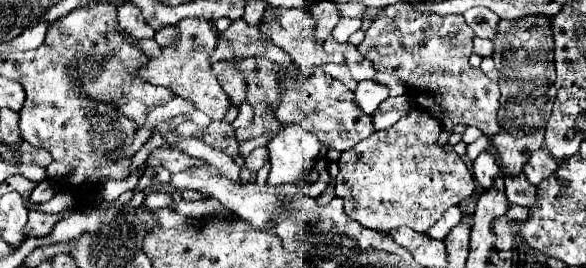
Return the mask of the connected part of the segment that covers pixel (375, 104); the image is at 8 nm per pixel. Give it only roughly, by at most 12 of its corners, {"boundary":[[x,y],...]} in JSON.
{"boundary":[[365,80],[357,86],[357,106],[373,114],[385,98],[389,88]]}

